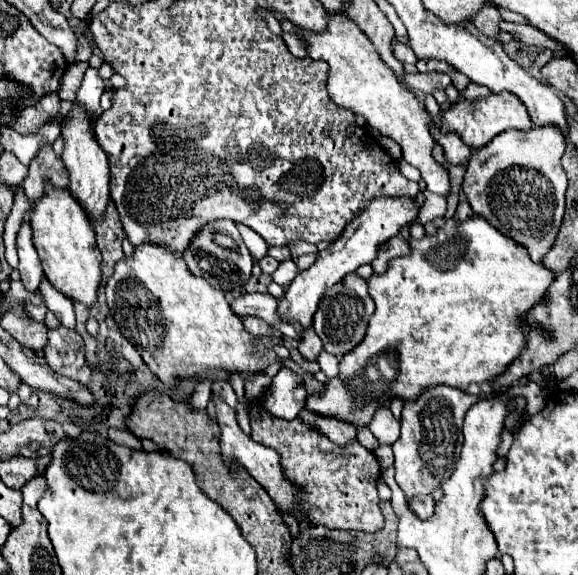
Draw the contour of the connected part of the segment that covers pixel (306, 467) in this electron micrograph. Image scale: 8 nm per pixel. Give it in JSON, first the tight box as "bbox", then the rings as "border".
{"bbox":[249,400,383,534],"border":[[[257,400],[251,404],[249,416],[253,428],[251,438],[281,454],[281,464],[285,464],[287,476],[297,480],[303,488],[305,508],[315,525],[371,534],[383,528],[383,514],[379,510],[379,496],[375,488],[379,464],[371,450],[363,448],[359,442],[339,448],[323,434],[307,428],[299,418],[287,422],[271,416]]]}

